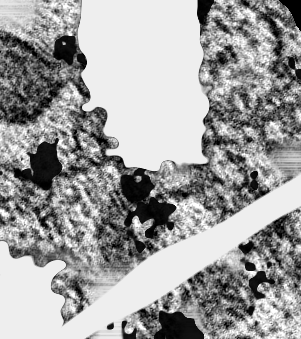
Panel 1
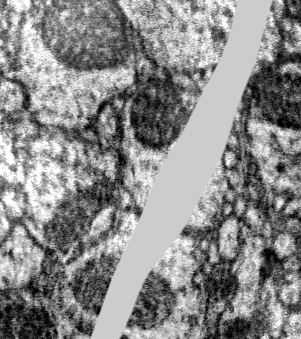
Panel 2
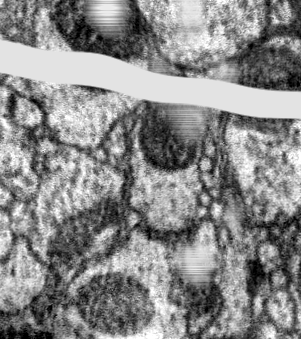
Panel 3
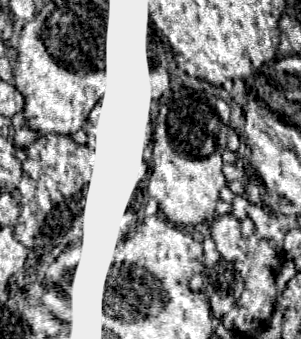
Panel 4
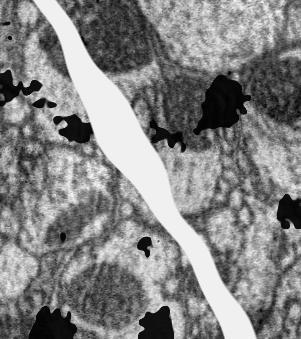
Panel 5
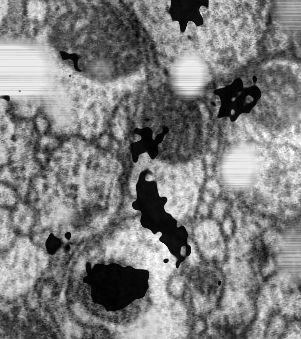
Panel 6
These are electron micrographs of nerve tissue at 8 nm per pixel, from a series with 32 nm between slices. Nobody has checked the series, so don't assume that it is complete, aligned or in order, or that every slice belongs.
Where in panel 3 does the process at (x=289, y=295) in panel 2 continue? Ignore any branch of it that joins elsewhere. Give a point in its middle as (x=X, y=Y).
(x=280, y=308)

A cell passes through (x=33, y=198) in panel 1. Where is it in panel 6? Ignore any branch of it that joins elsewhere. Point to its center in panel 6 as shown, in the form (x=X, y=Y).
(x=47, y=143)

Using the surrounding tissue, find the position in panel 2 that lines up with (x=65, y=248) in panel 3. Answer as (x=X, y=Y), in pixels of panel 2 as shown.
(x=62, y=232)

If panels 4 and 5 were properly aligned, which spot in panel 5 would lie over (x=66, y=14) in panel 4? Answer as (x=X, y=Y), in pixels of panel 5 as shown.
(x=88, y=12)

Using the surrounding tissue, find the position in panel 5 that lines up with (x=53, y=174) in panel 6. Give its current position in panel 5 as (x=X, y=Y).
(x=39, y=182)

